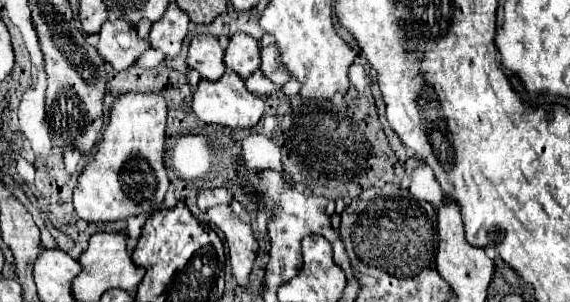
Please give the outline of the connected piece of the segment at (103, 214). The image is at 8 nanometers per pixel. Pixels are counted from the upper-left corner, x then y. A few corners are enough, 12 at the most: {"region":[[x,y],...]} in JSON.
{"region":[[122,94],[74,188],[82,220],[150,214],[168,104]]}

